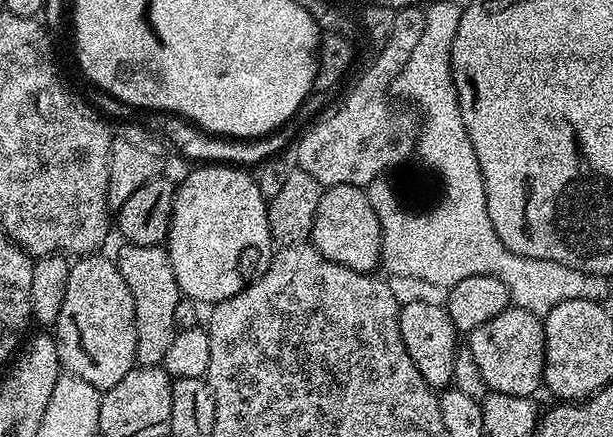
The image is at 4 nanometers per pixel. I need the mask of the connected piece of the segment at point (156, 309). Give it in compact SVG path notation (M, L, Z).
M125 245L122 248L122 251L115 255L115 262L119 273L123 273L123 281L127 281L127 289L131 289L131 297L135 301L137 363L143 367L160 367L167 357L167 349L171 349L171 341L178 333L175 305L183 296L175 281L175 269L171 269L169 253L164 246Z

